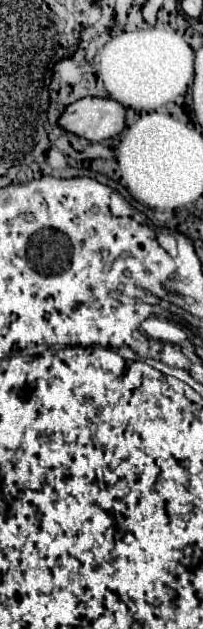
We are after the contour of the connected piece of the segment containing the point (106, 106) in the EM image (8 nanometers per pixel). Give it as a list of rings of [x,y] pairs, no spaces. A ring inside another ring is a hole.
[[[83,97],[65,107],[59,115],[59,127],[87,141],[103,141],[115,137],[123,129],[125,109],[113,99]]]

